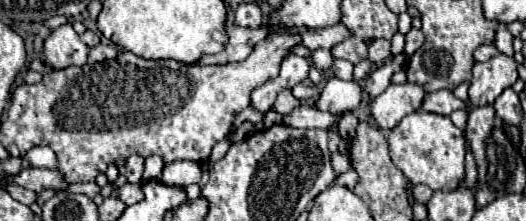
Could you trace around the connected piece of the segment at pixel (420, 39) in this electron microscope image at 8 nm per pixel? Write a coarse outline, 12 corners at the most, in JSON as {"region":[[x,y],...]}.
{"region":[[411,28],[405,36],[405,54],[411,56],[425,42],[421,30]]}

